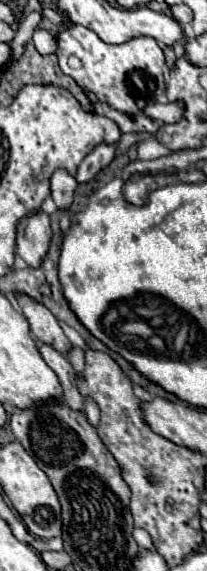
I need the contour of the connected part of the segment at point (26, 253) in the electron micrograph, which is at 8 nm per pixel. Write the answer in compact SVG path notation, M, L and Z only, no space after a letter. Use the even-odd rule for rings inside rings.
M44 212L30 214L18 226L16 252L30 268L40 268L50 248L50 240L52 240L52 228L50 228L48 216Z

